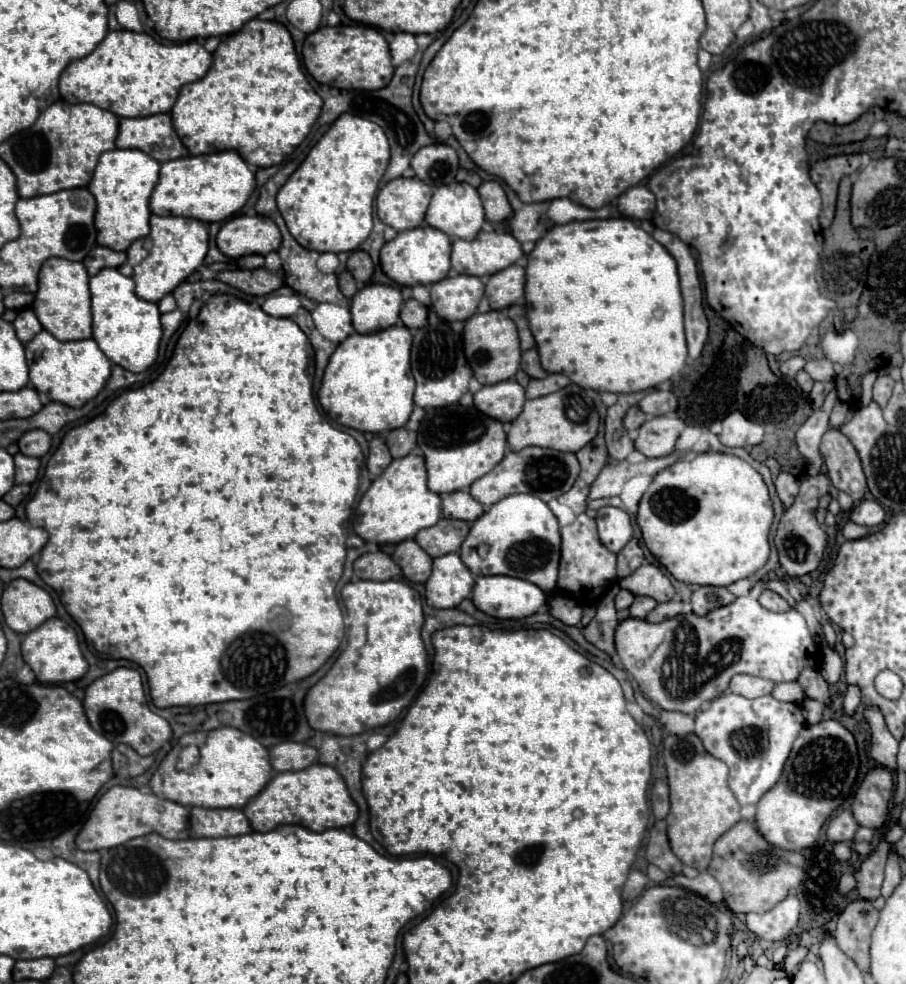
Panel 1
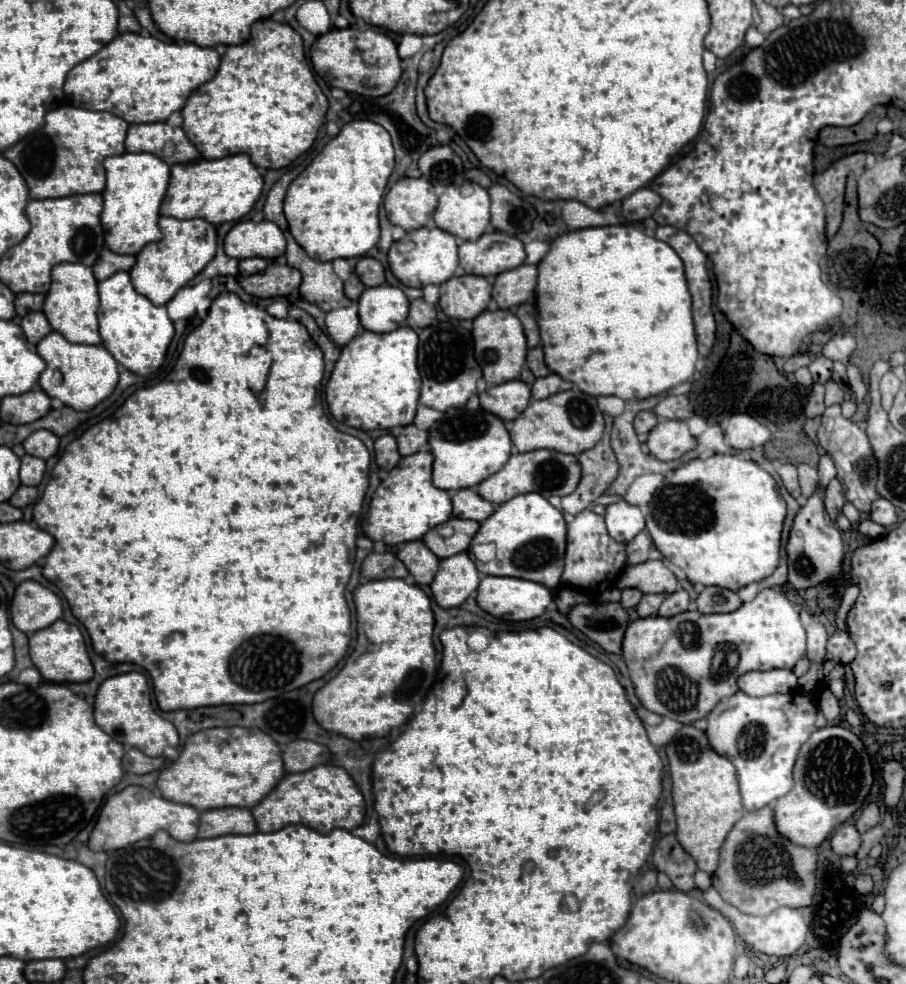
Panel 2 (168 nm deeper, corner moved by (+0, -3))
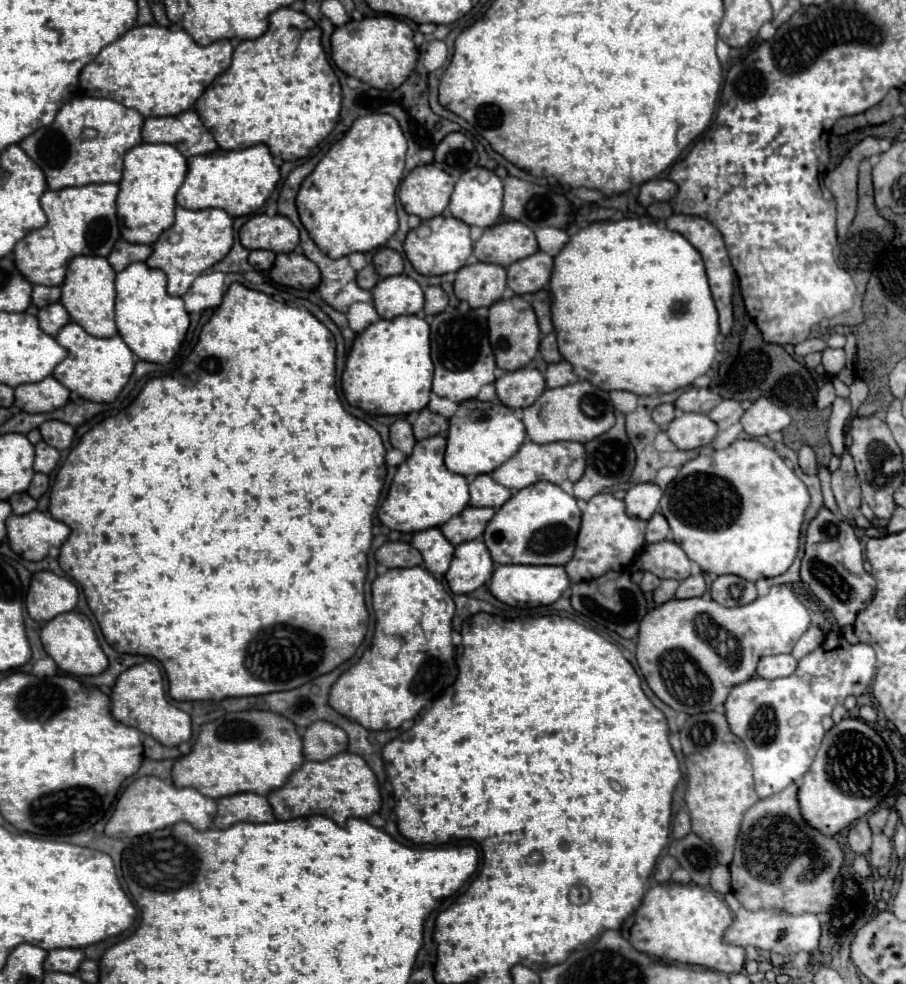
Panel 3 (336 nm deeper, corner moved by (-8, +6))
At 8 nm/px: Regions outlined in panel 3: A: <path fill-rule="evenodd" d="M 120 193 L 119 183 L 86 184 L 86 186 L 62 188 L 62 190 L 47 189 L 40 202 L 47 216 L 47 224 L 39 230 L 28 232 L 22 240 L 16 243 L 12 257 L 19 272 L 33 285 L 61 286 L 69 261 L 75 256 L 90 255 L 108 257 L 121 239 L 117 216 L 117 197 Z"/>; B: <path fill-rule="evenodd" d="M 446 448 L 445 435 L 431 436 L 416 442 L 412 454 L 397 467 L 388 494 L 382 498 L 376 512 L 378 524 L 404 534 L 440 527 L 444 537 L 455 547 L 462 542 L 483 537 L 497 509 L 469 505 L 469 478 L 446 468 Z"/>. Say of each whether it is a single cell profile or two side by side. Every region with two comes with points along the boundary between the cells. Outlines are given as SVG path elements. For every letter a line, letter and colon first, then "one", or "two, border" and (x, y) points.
A: one
B: two, border (468, 506), (453, 516), (438, 526)

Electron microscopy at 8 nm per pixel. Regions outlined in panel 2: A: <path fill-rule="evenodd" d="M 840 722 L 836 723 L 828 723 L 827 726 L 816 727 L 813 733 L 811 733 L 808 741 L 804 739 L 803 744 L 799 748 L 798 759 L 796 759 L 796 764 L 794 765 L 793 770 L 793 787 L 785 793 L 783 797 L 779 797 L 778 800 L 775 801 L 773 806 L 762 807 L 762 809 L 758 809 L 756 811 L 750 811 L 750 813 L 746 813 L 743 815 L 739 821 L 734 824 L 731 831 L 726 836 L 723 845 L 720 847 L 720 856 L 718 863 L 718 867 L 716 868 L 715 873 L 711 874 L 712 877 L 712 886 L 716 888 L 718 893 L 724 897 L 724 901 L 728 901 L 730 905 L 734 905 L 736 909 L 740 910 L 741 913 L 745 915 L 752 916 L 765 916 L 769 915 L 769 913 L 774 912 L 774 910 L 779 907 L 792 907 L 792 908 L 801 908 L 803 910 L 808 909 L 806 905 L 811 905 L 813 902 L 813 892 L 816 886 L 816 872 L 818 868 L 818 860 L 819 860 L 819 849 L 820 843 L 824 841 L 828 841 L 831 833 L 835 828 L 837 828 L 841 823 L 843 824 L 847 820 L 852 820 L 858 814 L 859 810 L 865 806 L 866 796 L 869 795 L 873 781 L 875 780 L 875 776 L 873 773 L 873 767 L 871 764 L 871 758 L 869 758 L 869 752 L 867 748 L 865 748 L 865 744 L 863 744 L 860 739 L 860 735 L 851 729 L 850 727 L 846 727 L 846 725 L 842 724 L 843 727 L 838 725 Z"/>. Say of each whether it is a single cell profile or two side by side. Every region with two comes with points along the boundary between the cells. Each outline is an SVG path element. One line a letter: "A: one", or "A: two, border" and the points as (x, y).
A: two, border (772, 807), (774, 826), (785, 838), (794, 844), (808, 848), (816, 847), (818, 849)

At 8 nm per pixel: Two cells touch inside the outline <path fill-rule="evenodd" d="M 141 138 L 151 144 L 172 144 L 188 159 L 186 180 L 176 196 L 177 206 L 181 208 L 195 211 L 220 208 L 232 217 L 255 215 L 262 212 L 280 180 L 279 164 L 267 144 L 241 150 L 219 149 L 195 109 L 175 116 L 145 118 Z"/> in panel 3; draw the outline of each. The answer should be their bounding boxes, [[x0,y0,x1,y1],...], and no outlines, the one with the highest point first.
[[141,109,219,159],[176,144,280,217]]

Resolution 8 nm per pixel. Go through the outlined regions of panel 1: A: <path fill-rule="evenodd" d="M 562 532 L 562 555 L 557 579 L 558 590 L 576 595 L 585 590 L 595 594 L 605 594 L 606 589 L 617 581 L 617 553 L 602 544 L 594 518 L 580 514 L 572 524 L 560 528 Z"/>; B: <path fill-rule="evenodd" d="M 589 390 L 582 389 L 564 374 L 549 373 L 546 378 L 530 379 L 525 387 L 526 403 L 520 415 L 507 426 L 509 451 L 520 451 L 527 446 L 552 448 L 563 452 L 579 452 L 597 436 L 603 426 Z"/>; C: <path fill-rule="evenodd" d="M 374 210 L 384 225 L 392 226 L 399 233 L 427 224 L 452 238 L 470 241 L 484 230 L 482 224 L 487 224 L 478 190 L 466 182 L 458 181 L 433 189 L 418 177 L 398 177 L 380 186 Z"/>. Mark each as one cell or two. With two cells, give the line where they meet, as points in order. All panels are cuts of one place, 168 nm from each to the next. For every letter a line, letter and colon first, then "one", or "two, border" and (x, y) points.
A: one
B: two, border (570, 383), (555, 392), (526, 399)
C: two, border (433, 189), (425, 211), (424, 221), (426, 223)

